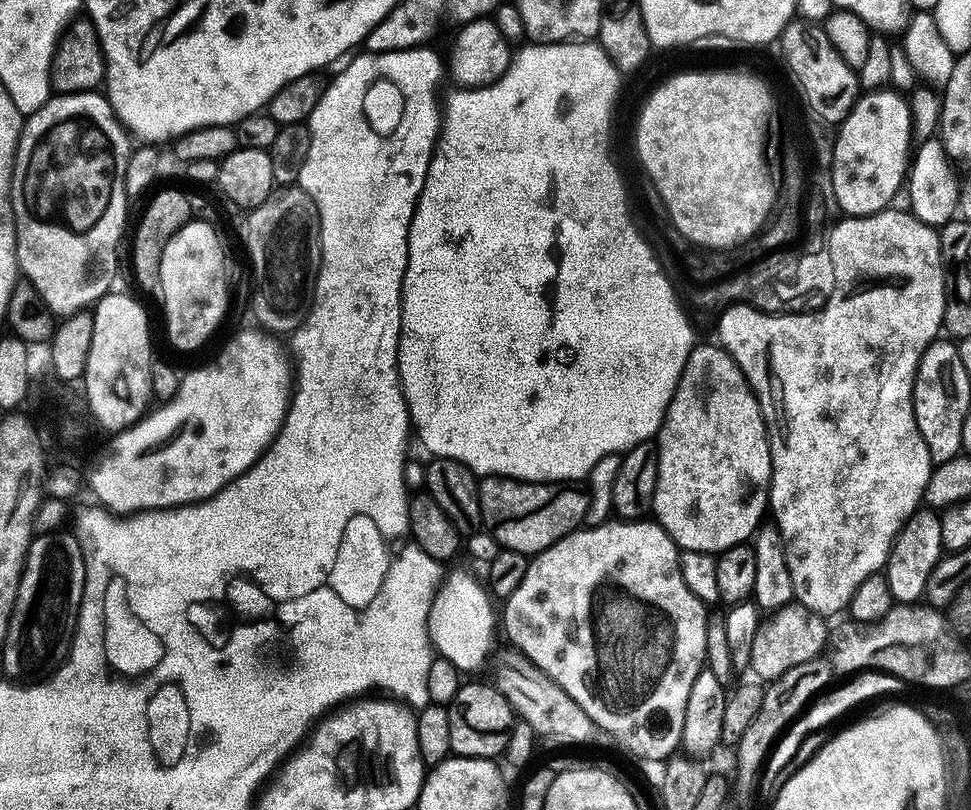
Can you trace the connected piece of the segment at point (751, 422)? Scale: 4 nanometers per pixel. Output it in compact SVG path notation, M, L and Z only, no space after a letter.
M697 343L692 353L686 358L686 366L682 370L682 378L678 378L678 386L674 390L674 398L664 415L664 421L660 431L654 440L658 450L658 482L652 499L651 515L655 523L661 524L668 537L673 540L676 547L681 550L702 550L719 554L725 552L730 546L751 541L761 527L760 519L766 516L770 505L768 502L768 490L772 487L772 459L770 458L770 442L768 441L768 427L764 424L764 415L760 404L756 401L752 387L744 377L743 370L734 362L730 353L720 347L719 343Z

